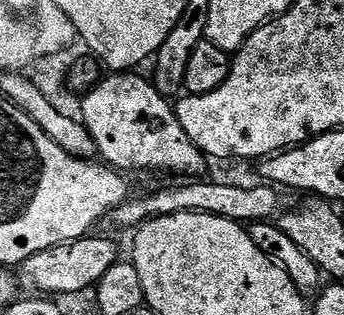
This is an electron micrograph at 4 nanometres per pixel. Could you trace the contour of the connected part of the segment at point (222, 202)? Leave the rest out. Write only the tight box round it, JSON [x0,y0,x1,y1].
[112,181,279,229]

